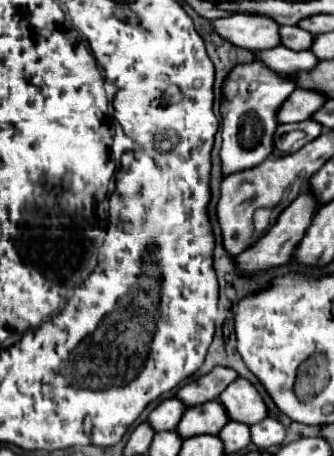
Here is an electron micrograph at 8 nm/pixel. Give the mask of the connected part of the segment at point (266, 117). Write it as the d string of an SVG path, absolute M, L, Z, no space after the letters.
M260 59L250 63L238 63L222 85L222 173L230 175L242 169L250 169L266 161L274 151L274 133L278 123L278 109L296 89L296 81L288 75L280 75L266 67Z

